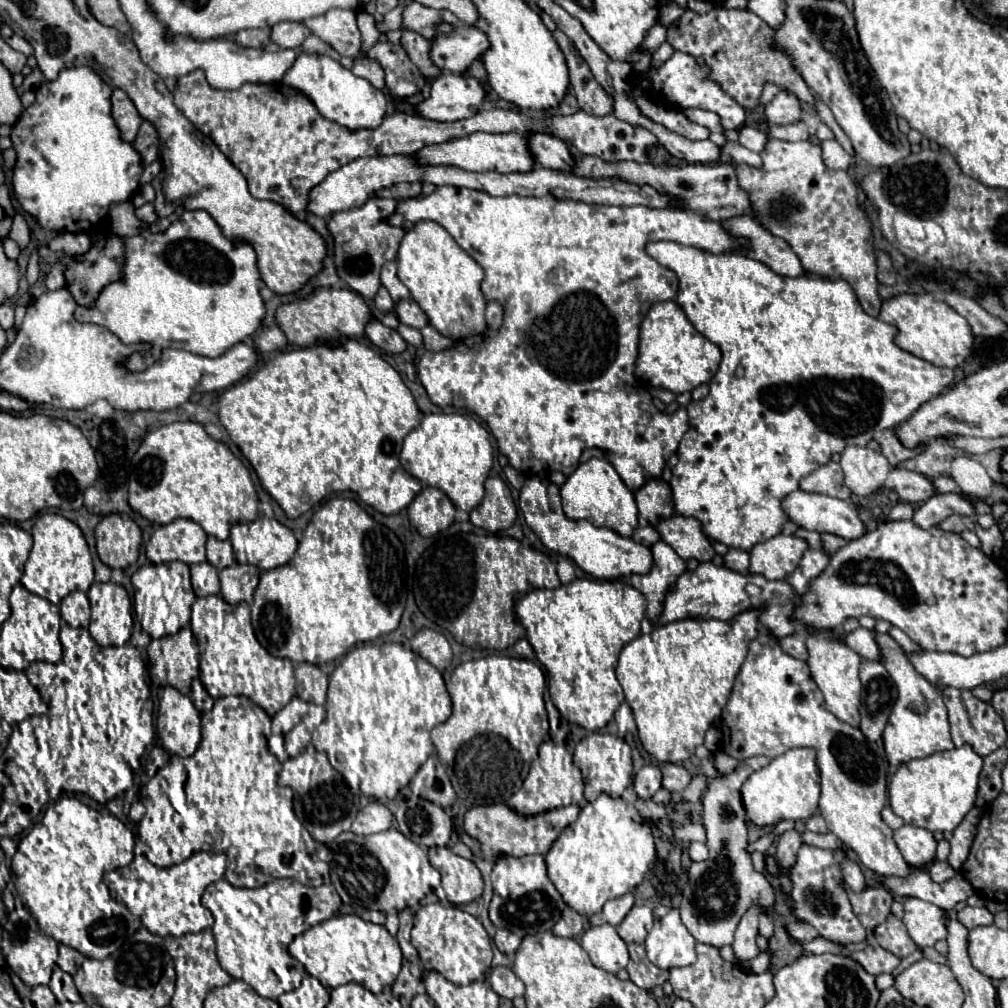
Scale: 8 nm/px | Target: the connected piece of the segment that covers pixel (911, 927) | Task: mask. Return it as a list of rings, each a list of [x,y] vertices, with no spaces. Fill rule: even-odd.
[[[920,898],[904,900],[902,922],[906,924],[910,938],[916,942],[918,948],[934,946],[938,940],[946,938],[946,926],[942,916],[944,910],[930,902],[924,902]]]

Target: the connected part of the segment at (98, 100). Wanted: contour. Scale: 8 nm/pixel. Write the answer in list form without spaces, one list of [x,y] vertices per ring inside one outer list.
[[[84,66],[62,70],[54,82],[44,82],[36,90],[36,100],[28,108],[28,116],[24,110],[12,126],[10,138],[18,154],[12,180],[14,196],[28,214],[36,216],[42,228],[56,232],[88,232],[106,216],[112,202],[132,198],[144,170],[132,144],[120,140],[110,112],[110,86],[106,86],[94,70]]]

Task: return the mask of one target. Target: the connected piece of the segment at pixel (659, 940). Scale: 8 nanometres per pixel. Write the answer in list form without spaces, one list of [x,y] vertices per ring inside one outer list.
[[[672,908],[664,918],[654,922],[644,946],[648,958],[660,968],[674,968],[674,966],[688,966],[696,960],[694,952],[696,940],[686,930],[680,920],[676,908]]]

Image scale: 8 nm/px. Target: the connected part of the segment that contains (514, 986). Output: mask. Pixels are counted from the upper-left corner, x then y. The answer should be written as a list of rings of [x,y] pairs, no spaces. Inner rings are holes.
[[[496,966],[496,968],[492,968],[488,982],[490,982],[492,990],[498,996],[502,996],[502,998],[510,998],[512,1000],[512,998],[524,994],[522,980],[508,966]]]

